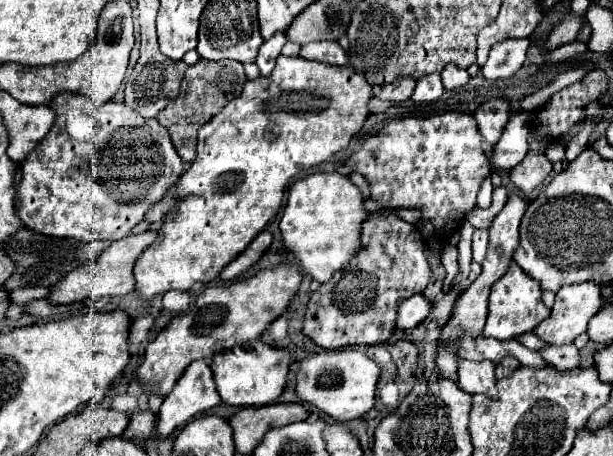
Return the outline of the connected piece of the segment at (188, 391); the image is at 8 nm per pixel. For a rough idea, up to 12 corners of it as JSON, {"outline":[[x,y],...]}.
{"outline":[[207,359],[193,361],[165,397],[157,437],[165,439],[219,405]]}

